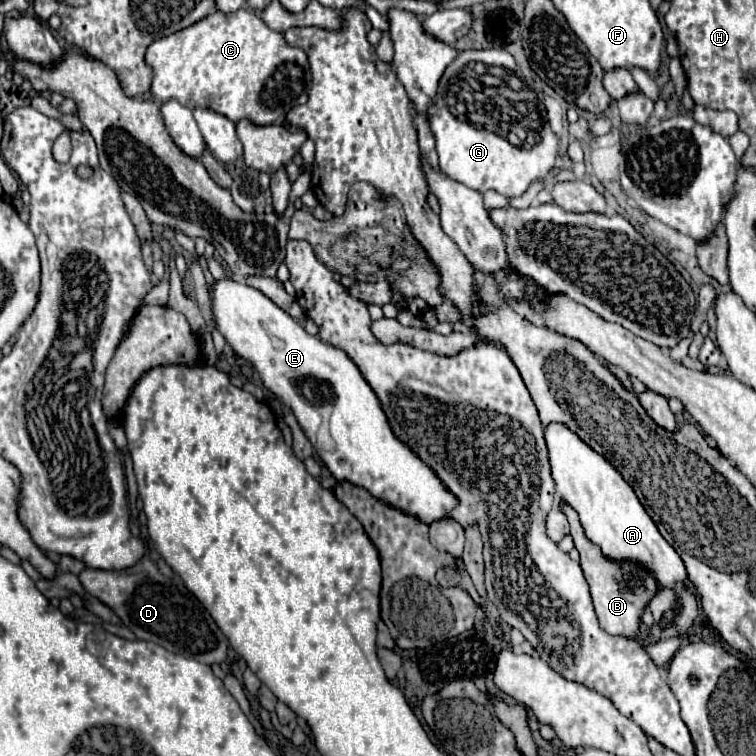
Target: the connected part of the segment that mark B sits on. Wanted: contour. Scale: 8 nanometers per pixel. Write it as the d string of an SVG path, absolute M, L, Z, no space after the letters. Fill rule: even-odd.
M561 504L561 510L565 512L565 516L571 524L571 536L575 540L575 548L581 554L581 568L583 568L585 578L589 582L595 614L599 618L601 628L613 636L623 636L623 638L635 640L645 606L659 592L655 574L651 570L647 570L645 566L641 566L639 562L605 558L605 554L601 554L601 548L597 544L589 542L589 538L585 538L585 532L581 530L581 522L577 518L577 512L569 504Z

